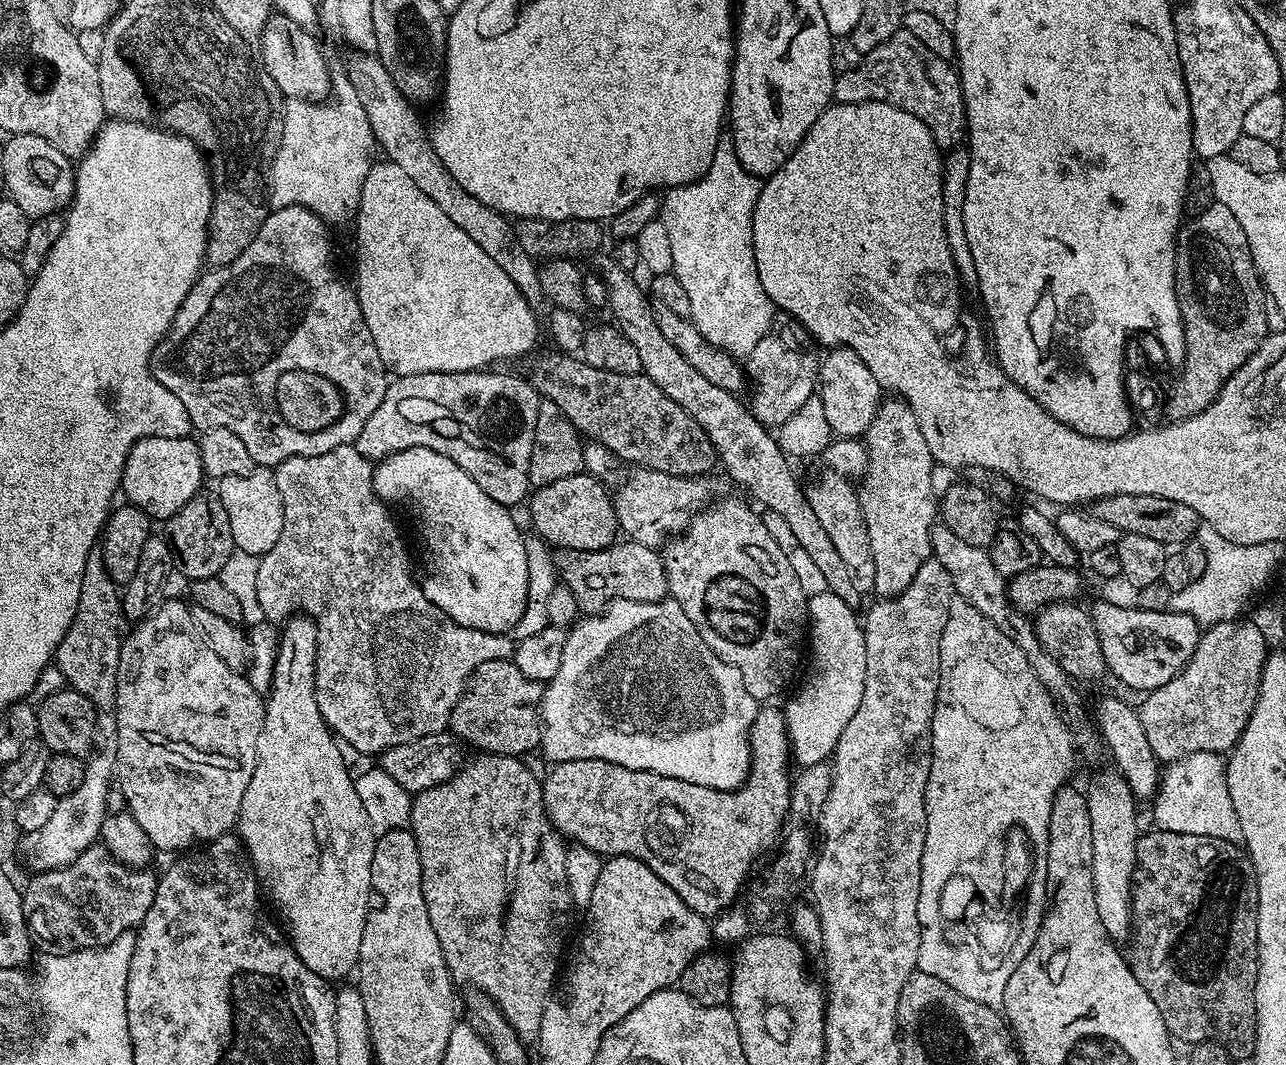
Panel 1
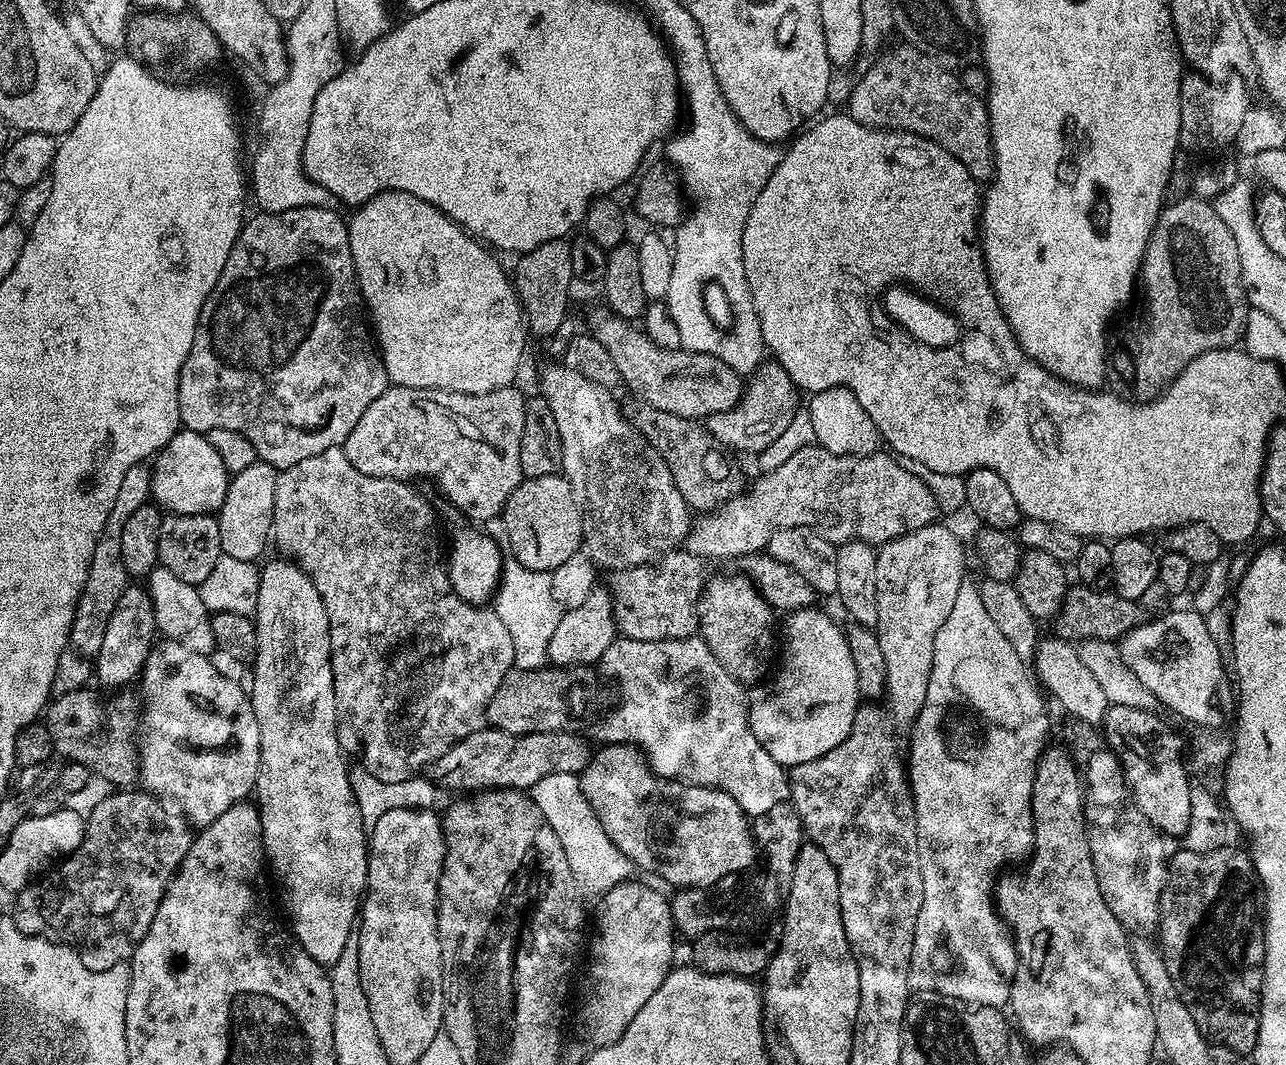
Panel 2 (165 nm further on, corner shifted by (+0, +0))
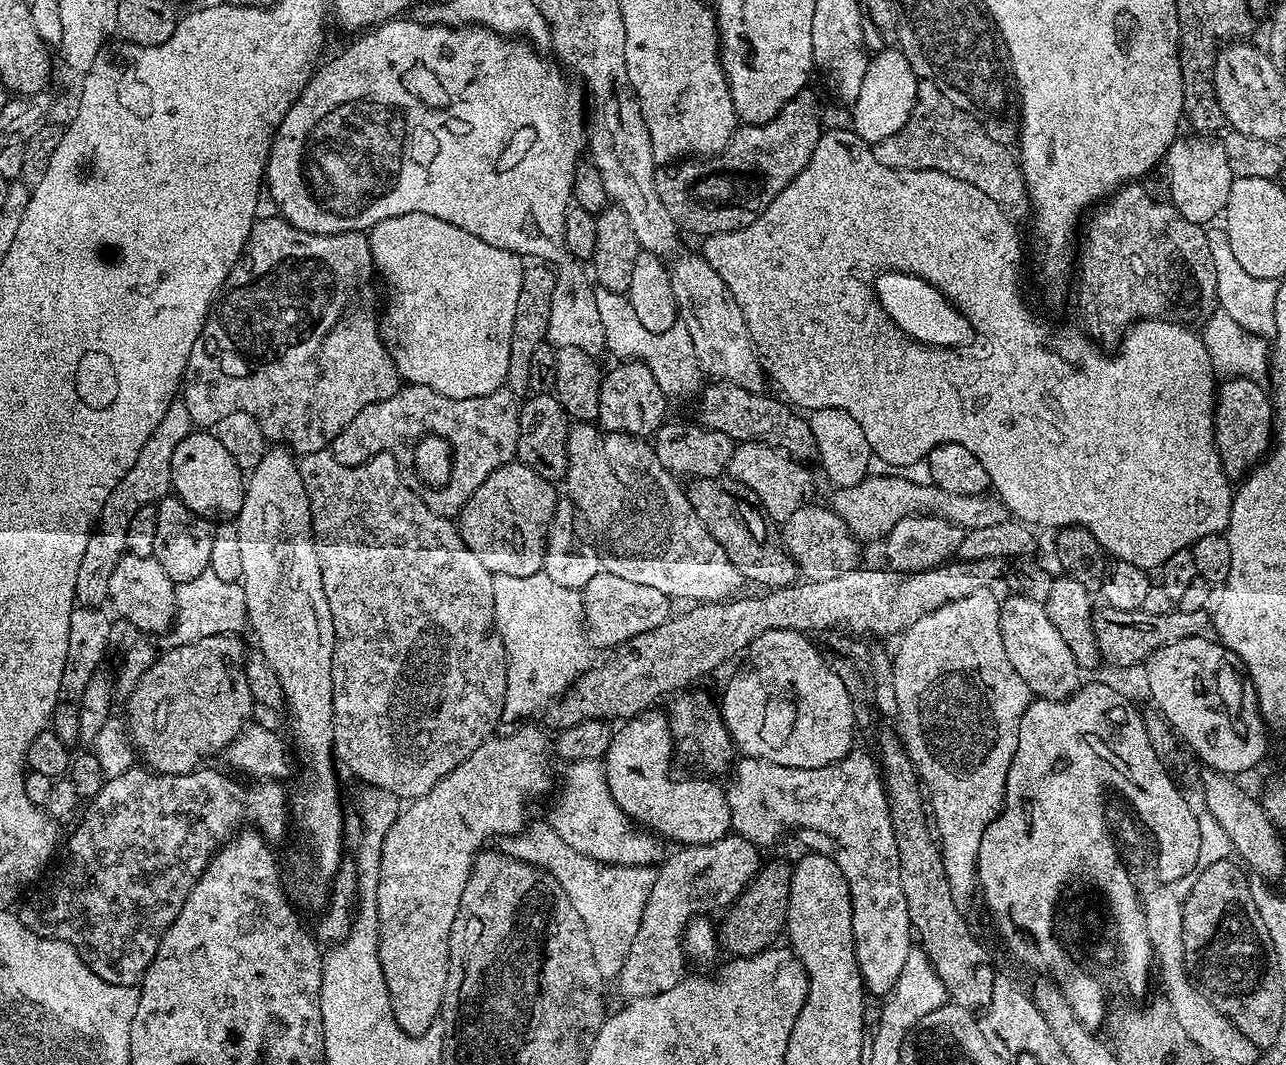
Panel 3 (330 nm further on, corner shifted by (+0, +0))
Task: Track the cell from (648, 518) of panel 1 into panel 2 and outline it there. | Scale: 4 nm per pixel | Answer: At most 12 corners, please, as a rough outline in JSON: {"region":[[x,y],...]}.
{"region":[[803,448],[701,515],[683,551],[763,553],[783,528],[879,546],[937,523],[884,450]]}

